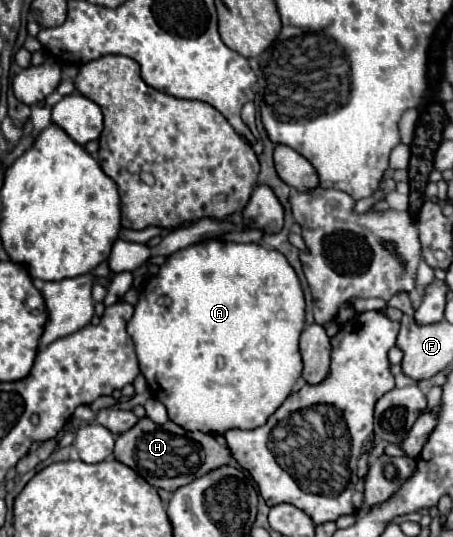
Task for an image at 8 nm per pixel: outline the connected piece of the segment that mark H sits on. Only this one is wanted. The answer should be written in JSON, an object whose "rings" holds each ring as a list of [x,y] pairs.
{"rings":[[[144,417],[132,429],[118,435],[114,457],[120,463],[132,467],[150,485],[158,489],[174,491],[194,481],[194,477],[202,477],[202,473],[208,473],[210,469],[216,469],[218,465],[226,465],[232,455],[224,445],[220,445],[208,433],[186,431],[174,421],[166,421],[164,425],[158,425],[152,419]]]}

